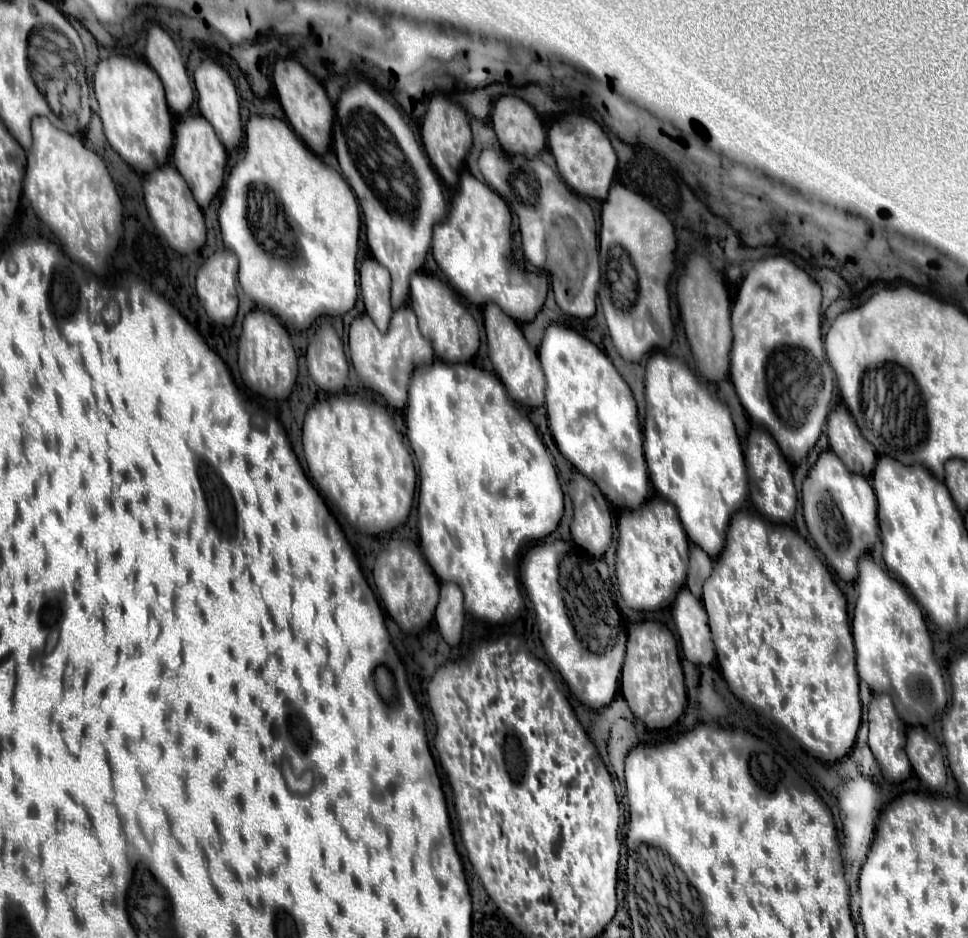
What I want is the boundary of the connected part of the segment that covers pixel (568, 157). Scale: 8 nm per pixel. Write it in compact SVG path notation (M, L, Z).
M571 114L555 122L549 128L549 150L555 156L561 178L567 182L571 190L575 190L581 196L597 198L603 202L607 200L607 192L617 168L617 156L607 134L595 120L591 120L589 116Z

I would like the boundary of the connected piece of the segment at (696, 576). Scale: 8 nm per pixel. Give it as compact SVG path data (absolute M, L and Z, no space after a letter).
M691 546L689 552L689 574L687 574L687 588L693 592L693 596L701 598L701 586L711 574L711 558L699 550L699 546Z

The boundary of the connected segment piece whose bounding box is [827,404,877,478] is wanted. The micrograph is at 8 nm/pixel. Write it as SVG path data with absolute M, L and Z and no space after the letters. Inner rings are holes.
M839 404L829 414L827 426L829 450L837 454L837 458L847 466L847 470L869 478L877 462L875 448L863 438L863 434L855 426L855 420L843 404Z

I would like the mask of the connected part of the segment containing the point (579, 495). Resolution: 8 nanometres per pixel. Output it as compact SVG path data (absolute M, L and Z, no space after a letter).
M577 470L573 472L571 536L577 546L595 558L603 558L613 536L609 502L599 488Z

